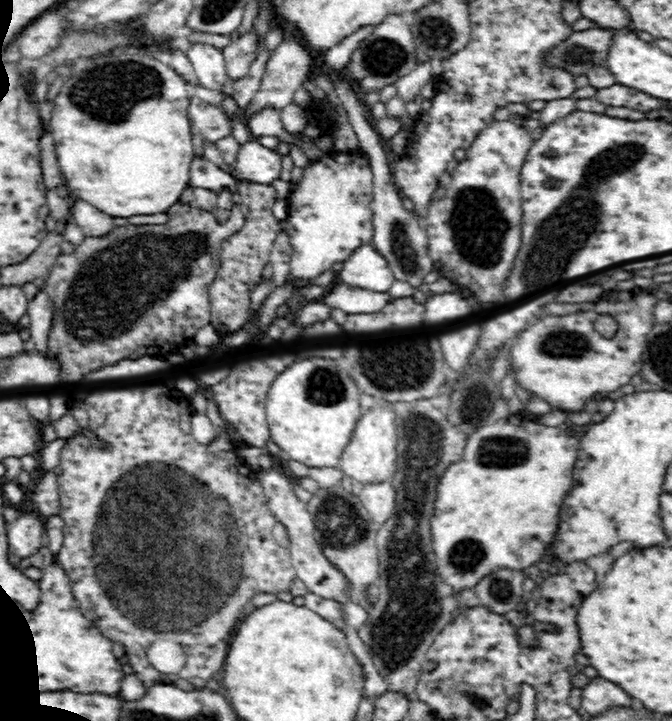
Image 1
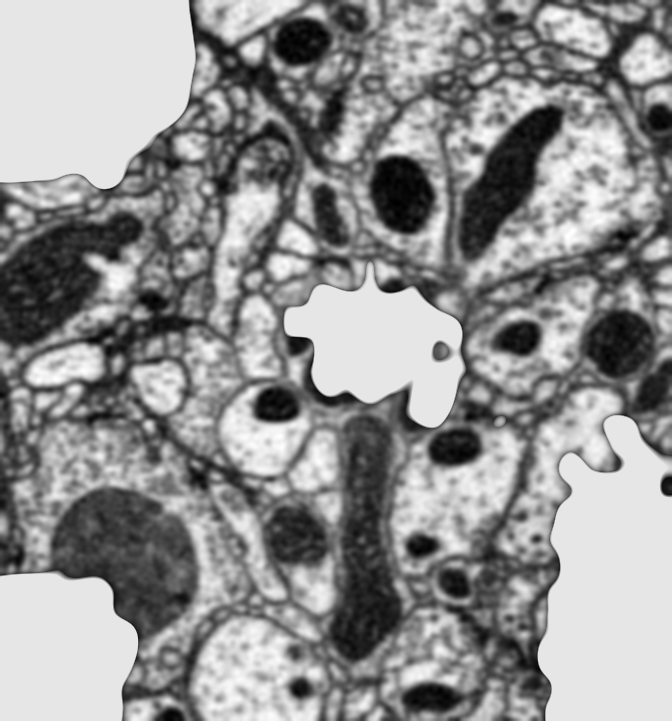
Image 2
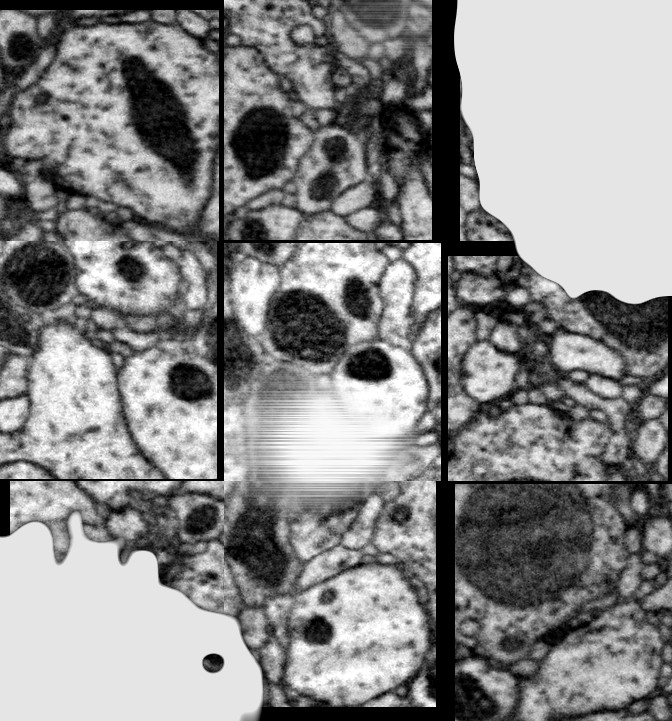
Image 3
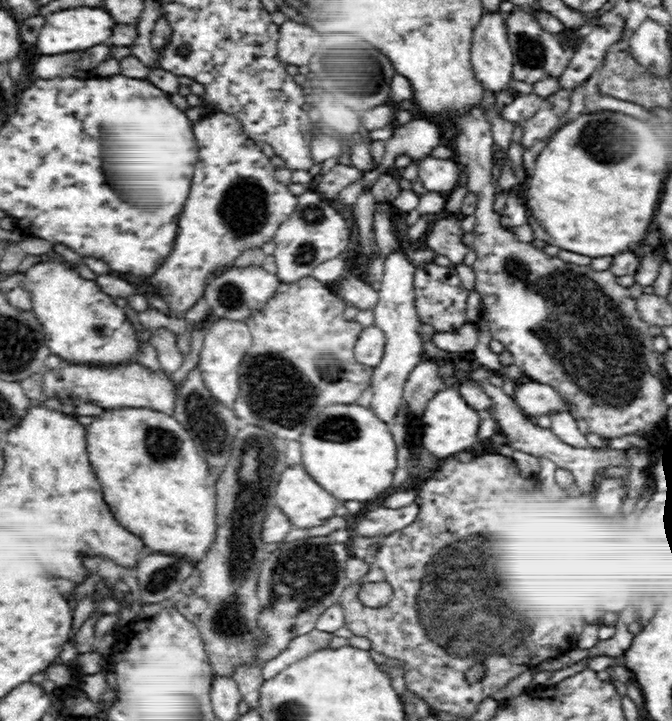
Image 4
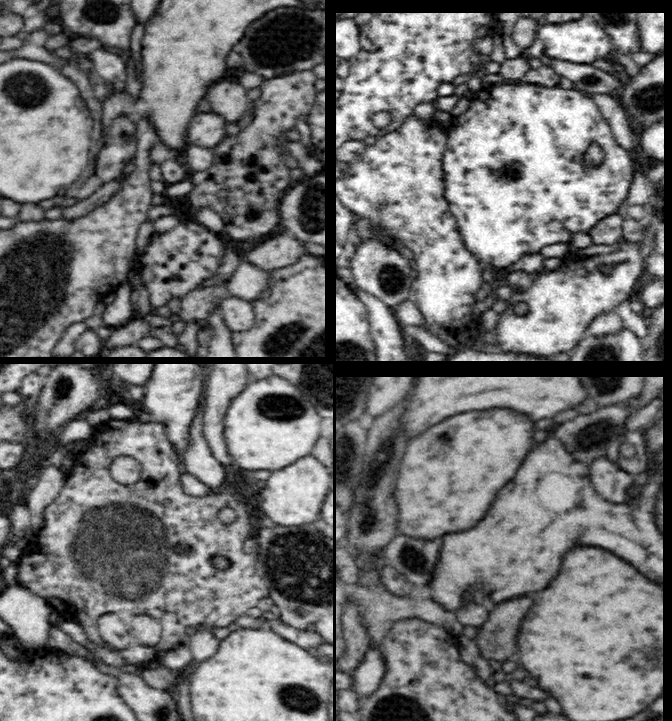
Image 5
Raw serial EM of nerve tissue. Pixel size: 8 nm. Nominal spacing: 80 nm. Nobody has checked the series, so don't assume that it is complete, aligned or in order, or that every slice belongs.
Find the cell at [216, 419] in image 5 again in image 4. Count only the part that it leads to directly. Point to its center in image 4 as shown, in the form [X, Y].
[394, 313]

